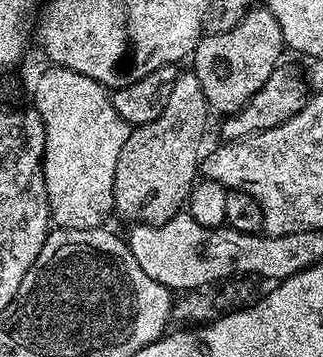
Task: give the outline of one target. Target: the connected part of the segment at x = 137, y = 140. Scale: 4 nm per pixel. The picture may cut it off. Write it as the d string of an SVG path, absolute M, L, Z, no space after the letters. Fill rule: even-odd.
M193 71L179 72L172 83L172 95L168 95L168 104L152 123L144 123L131 128L124 147L121 148L120 159L117 160L114 191L114 209L116 213L129 223L140 225L163 225L168 223L177 213L183 212L190 200L196 182L200 177L200 162L204 157L202 140L206 137L206 120L212 117L212 110L204 95L204 87L200 87L200 79L196 79Z

